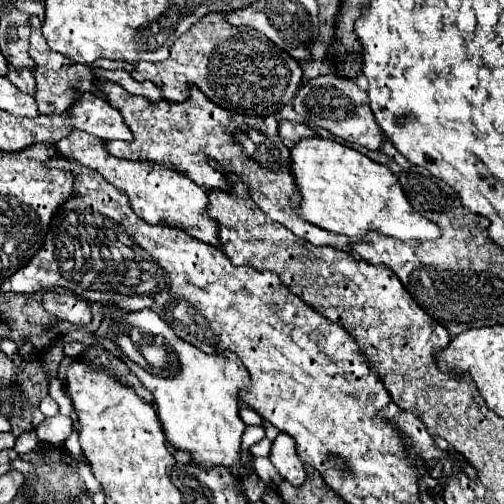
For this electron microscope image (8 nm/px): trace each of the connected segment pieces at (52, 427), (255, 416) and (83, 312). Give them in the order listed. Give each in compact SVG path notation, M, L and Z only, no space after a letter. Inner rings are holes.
M64 415L46 417L46 419L36 427L36 433L38 433L40 441L52 443L52 445L64 443L64 441L68 439L70 431L72 431L72 419L70 419L70 417L64 417Z
M249 406L241 407L239 414L244 423L247 425L263 426L262 417Z
M46 291L42 305L46 307L48 313L58 315L58 319L70 321L74 325L82 325L86 327L92 321L92 313L90 307L84 299L76 297L76 295L64 295L64 293L56 293L56 291Z

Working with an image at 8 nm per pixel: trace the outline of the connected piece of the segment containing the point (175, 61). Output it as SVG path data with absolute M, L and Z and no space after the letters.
M218 13L204 15L194 27L190 27L170 49L170 57L162 63L138 63L134 71L130 73L136 81L152 81L168 101L184 101L188 97L188 83L194 83L212 103L230 109L234 113L242 115L258 115L268 117L276 115L298 91L302 83L302 69L298 61L290 59L286 51L282 51L278 45L270 43L260 31L254 31L252 27L234 27L222 19Z

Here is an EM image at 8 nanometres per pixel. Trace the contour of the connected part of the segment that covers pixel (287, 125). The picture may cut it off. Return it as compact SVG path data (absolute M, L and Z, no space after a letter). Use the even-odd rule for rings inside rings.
M278 121L278 133L280 133L280 139L286 147L292 147L298 139L302 137L310 137L310 135L316 135L314 129L310 129L308 125L304 123L296 123L296 121Z

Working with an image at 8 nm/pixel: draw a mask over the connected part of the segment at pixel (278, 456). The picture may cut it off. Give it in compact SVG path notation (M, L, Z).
M280 433L272 441L270 461L288 483L302 485L306 481L306 469L304 469L304 463L298 459L296 443L294 443L294 439L286 437L284 433Z

